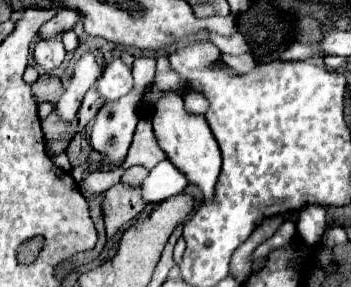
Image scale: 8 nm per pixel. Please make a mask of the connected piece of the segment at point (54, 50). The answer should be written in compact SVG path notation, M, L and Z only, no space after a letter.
M59 38L39 40L33 50L33 56L41 68L45 68L45 70L57 68L63 62L63 44Z

